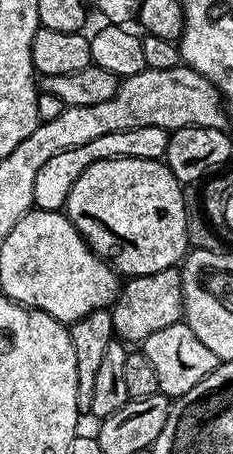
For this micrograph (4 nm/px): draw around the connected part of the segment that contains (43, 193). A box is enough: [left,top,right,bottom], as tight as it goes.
[34,127,170,211]

